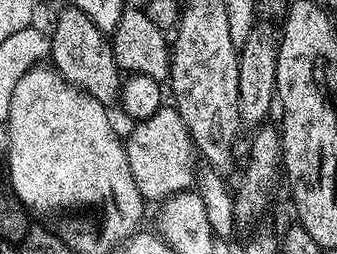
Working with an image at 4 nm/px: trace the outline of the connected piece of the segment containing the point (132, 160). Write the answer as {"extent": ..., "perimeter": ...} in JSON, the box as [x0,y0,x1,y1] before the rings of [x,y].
{"extent":[125,107,196,201],"perimeter":[[[161,107],[157,114],[153,114],[153,118],[140,120],[132,128],[135,129],[125,136],[125,147],[133,182],[137,182],[137,190],[143,195],[144,201],[165,201],[178,192],[188,191],[196,183],[195,139],[189,134],[181,114],[175,107]]]}

